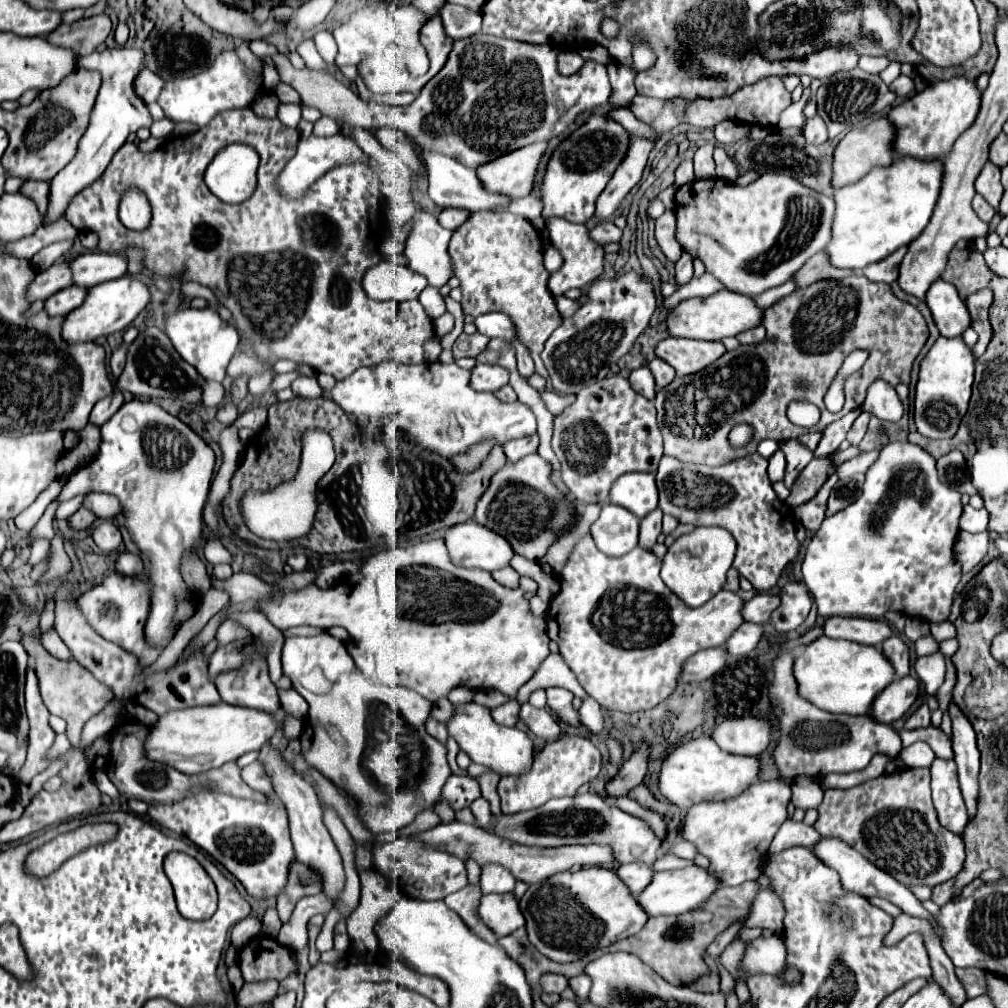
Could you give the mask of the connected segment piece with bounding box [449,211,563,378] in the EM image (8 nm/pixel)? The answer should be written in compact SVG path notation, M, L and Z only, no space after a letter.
M478 211L469 216L449 242L449 256L453 260L455 276L461 280L463 312L479 316L485 312L505 312L517 324L521 342L531 350L535 372L547 378L541 352L547 338L563 322L553 294L547 288L549 272L543 268L543 244L539 230L518 215L509 212Z

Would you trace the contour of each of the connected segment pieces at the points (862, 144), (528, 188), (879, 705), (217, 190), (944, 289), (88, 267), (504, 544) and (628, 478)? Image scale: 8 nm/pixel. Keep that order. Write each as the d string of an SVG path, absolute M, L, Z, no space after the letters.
M881 116L879 120L873 120L869 126L851 130L837 146L835 150L835 162L833 162L833 188L841 188L847 184L853 184L861 180L873 166L889 166L895 160L895 124Z
M535 142L517 152L509 152L489 164L477 168L479 180L487 190L521 198L533 192L539 162L547 150L547 142Z
M913 676L895 680L893 684L889 684L889 688L885 688L879 694L875 704L871 706L871 716L883 724L891 724L909 712L917 696L919 696L919 680L915 680Z
M247 144L225 146L205 170L207 188L225 204L241 204L255 190L257 152Z
M937 280L927 292L927 304L943 336L963 336L963 332L971 328L971 314L967 312L967 304L959 298L953 284Z
M87 252L71 260L71 270L75 274L75 284L83 288L93 288L95 284L117 280L127 274L127 258L121 254L107 252Z
M475 520L451 526L445 530L443 540L447 544L451 562L463 568L483 568L493 572L507 566L513 558L509 542L481 524L475 524Z
M627 472L615 480L609 492L609 502L627 508L635 516L643 518L657 508L657 486L655 474L649 472Z

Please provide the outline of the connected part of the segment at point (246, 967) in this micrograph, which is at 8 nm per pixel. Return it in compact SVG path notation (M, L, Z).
M257 936L241 950L239 966L241 966L245 982L263 982L263 980L271 980L271 978L275 978L275 980L287 978L289 972L295 972L297 962L295 962L295 954L289 948L281 946L277 940L267 938L267 936Z

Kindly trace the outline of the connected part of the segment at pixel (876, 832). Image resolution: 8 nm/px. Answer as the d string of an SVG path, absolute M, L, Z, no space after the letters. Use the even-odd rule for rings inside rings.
M907 768L893 776L879 776L849 790L827 790L813 828L821 836L845 840L869 862L905 886L935 886L953 878L965 860L961 836L945 830L931 802L929 768Z

